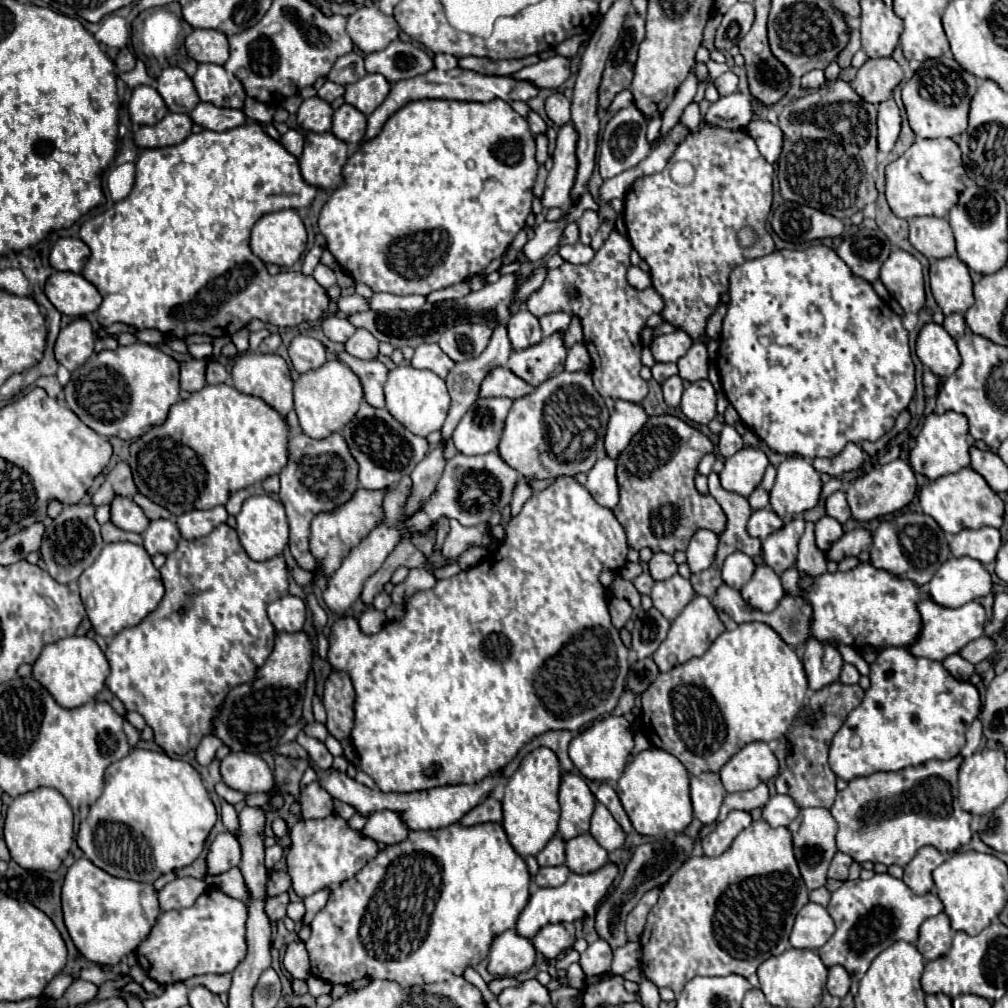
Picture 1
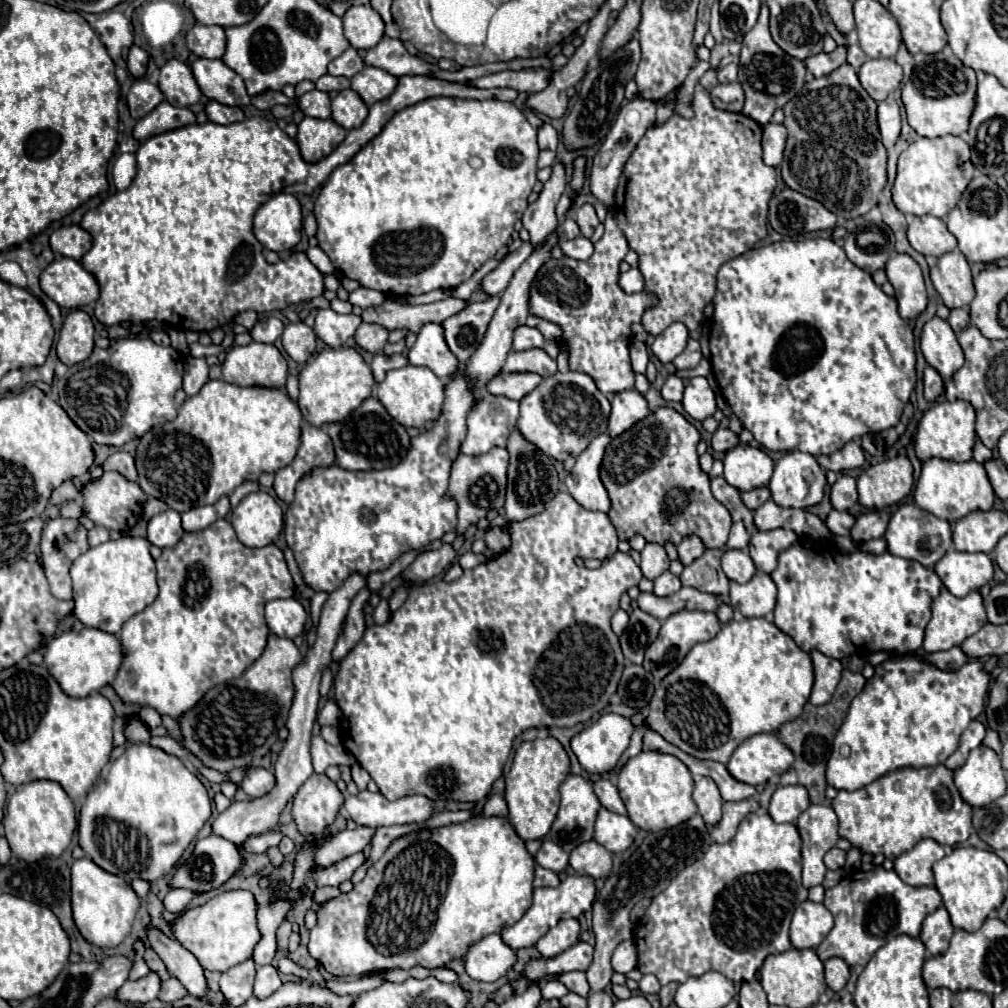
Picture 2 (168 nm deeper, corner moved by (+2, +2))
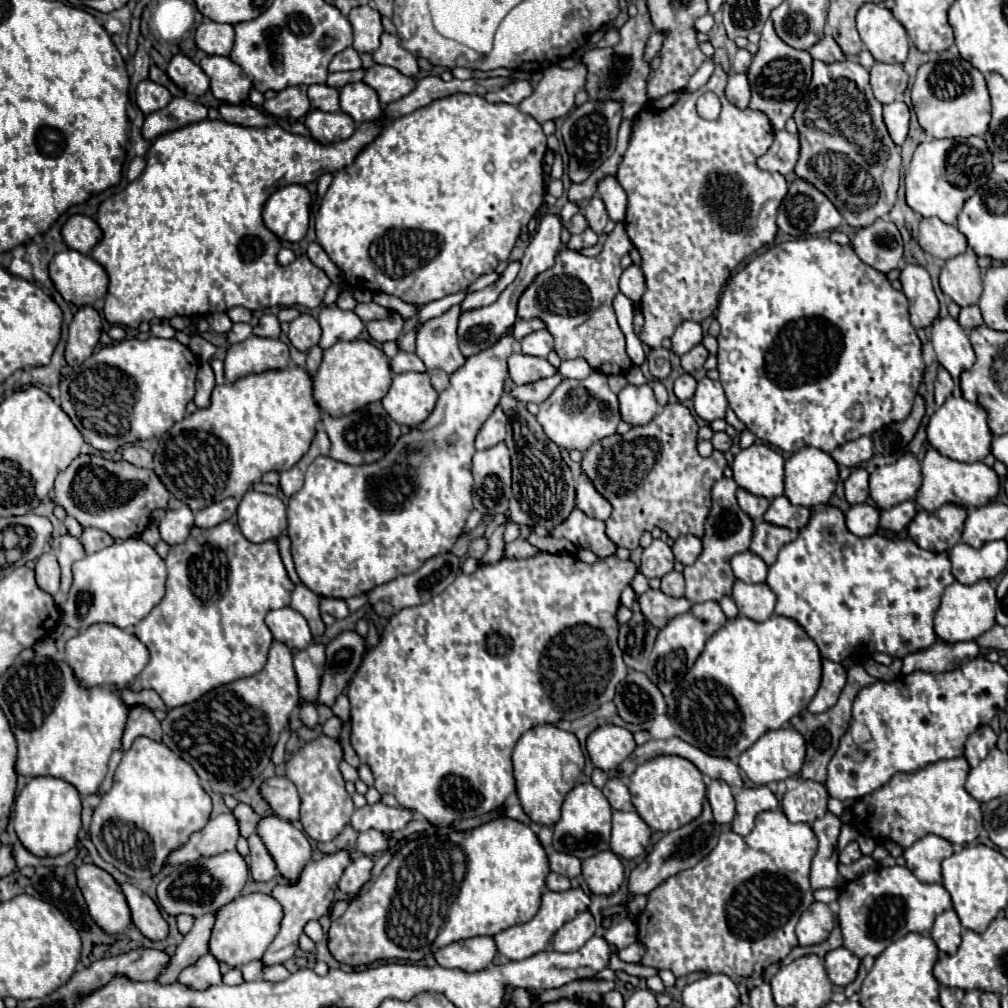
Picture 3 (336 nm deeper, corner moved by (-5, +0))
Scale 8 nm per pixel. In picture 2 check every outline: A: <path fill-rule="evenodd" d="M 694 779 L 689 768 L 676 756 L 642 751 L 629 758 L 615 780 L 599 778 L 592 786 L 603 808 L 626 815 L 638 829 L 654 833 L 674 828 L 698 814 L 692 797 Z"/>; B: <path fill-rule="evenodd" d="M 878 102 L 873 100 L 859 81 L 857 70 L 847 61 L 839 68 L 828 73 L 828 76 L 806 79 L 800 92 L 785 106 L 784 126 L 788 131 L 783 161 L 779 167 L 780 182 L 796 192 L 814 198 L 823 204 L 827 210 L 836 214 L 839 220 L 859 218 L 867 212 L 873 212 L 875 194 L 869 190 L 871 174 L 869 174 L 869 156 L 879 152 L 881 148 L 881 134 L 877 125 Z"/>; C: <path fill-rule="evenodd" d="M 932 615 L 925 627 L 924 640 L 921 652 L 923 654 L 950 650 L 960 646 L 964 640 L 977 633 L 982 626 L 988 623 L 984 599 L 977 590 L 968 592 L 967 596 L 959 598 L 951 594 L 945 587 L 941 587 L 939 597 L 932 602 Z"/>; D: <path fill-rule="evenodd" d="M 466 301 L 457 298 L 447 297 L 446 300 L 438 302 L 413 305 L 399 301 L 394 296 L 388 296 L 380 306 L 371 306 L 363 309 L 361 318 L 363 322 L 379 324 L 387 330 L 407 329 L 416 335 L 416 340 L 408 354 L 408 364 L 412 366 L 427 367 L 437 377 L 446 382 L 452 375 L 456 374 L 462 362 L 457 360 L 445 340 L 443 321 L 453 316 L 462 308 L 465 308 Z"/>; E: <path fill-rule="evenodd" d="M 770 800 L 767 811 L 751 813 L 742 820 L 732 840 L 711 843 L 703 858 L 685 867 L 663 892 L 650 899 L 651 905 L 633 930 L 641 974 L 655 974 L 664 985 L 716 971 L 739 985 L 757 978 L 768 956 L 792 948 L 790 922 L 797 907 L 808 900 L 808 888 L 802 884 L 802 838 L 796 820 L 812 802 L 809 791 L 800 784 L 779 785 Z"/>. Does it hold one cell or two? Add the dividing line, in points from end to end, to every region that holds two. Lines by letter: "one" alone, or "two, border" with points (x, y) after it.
A: two, border (615, 780), (614, 782), (624, 803), (626, 814)
B: one
C: one
D: two, border (441, 324), (428, 321), (416, 334)
E: two, border (767, 811), (774, 821), (795, 823)

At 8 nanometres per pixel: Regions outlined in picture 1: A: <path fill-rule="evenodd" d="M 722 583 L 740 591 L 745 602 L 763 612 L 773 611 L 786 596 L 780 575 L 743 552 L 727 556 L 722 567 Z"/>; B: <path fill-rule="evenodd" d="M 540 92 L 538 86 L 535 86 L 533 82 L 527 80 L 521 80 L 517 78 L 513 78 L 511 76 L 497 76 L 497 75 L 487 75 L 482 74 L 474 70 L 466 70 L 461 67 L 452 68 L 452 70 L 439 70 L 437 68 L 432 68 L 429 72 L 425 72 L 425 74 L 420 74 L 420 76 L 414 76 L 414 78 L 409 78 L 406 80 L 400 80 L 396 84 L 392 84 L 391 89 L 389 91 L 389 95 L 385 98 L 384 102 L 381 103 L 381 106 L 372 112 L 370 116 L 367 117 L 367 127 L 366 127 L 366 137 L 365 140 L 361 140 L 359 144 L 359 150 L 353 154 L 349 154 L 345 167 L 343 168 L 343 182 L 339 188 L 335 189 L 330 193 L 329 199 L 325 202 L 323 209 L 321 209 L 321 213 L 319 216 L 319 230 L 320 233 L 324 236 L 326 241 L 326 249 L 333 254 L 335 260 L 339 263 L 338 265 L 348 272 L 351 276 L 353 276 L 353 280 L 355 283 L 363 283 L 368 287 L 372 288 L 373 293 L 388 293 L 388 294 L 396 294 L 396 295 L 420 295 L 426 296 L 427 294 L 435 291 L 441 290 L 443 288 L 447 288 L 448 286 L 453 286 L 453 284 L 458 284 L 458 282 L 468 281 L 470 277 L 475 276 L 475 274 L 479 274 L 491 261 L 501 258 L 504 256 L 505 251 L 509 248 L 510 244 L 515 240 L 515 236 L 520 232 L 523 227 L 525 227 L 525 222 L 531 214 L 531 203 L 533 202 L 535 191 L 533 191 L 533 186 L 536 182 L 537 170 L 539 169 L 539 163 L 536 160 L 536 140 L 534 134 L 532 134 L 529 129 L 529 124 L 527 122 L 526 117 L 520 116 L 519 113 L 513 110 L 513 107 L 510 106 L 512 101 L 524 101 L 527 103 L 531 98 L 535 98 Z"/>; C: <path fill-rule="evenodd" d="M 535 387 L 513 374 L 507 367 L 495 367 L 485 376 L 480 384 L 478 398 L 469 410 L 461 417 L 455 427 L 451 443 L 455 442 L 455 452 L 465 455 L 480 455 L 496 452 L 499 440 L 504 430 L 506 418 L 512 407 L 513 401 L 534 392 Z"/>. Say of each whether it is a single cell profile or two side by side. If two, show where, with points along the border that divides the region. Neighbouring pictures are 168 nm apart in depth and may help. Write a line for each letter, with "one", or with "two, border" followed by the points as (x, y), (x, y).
A: two, border (757, 562), (752, 574), (740, 590)
B: two, border (509, 103), (499, 97), (487, 101), (416, 99), (397, 109), (377, 133), (365, 139)
C: two, border (478, 397), (501, 396), (508, 397), (512, 401)

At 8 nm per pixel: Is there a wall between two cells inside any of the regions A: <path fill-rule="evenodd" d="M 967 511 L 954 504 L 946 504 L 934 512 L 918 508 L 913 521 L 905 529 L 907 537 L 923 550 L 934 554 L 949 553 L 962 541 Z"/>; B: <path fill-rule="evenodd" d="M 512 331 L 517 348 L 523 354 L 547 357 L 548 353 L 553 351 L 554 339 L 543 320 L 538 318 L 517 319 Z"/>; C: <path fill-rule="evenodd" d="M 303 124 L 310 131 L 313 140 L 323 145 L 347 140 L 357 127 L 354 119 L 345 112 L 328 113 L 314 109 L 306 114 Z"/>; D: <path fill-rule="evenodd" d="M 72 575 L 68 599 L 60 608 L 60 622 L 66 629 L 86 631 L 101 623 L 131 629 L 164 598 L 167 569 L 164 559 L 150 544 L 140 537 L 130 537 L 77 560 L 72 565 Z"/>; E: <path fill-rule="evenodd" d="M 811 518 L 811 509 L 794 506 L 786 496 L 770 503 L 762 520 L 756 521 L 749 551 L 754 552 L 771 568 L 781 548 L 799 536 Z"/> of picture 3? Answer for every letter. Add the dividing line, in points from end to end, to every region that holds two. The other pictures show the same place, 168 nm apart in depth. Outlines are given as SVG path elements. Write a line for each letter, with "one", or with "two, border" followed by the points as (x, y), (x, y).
A: one
B: two, border (546, 329), (536, 329), (517, 342)
C: one
D: one
E: two, border (762, 520), (793, 529), (798, 533)

